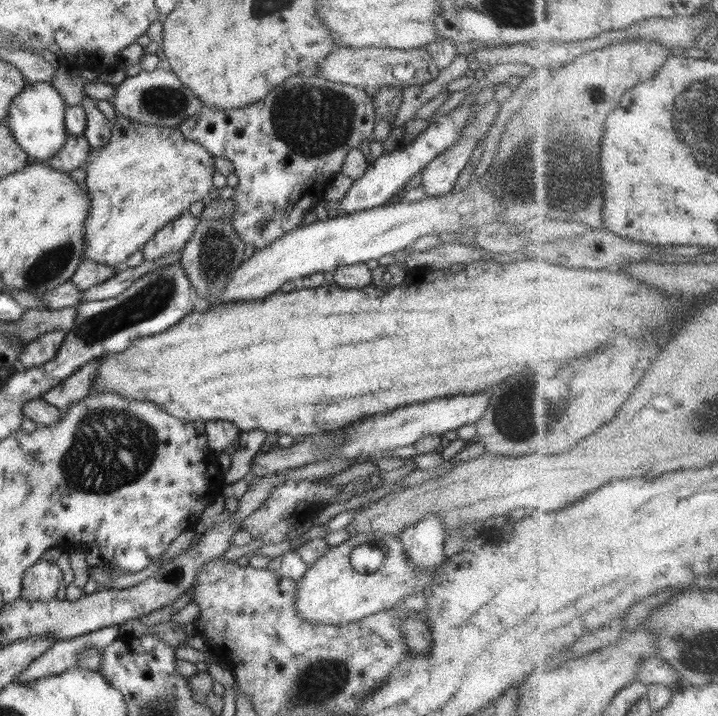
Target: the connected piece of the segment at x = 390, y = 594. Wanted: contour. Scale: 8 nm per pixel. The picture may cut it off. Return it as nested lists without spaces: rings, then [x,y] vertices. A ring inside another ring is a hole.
[[[382,531],[361,532],[346,538],[338,546],[330,547],[324,556],[309,565],[307,572],[297,580],[297,615],[301,616],[304,622],[311,624],[343,626],[350,622],[358,622],[368,615],[394,608],[398,601],[412,594],[424,592],[431,583],[432,575],[435,575],[435,570],[419,570],[405,556],[398,536]],[[360,545],[372,545],[385,552],[385,559],[378,572],[360,574],[352,568],[350,553],[355,546]]]

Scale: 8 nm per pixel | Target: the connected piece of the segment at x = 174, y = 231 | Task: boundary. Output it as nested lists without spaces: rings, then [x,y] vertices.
[[[190,212],[176,217],[171,223],[163,226],[159,232],[156,232],[141,252],[144,254],[144,260],[154,262],[164,255],[172,252],[180,252],[194,235],[194,230],[200,218],[193,216]]]

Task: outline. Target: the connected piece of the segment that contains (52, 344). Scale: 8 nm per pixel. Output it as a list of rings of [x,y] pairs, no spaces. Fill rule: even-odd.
[[[64,331],[47,332],[23,346],[18,360],[25,369],[42,367],[56,356],[66,336]]]

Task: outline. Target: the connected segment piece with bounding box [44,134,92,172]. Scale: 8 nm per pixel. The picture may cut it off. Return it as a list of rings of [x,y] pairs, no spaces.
[[[84,135],[72,136],[64,141],[63,147],[47,161],[48,166],[60,172],[71,172],[74,169],[81,168],[85,160],[89,157],[92,150]]]

